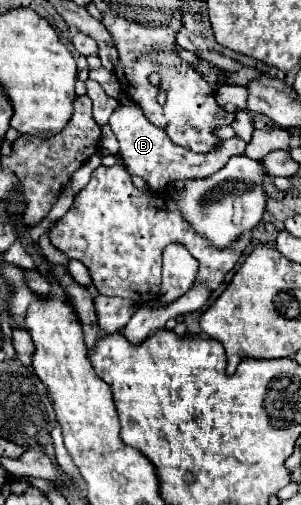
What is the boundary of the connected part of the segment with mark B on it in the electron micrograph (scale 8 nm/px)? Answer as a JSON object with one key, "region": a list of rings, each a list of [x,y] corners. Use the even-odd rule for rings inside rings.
{"region":[[[122,103],[114,110],[114,114],[110,116],[108,126],[112,128],[114,136],[120,142],[120,156],[122,156],[128,172],[132,176],[144,178],[146,184],[156,192],[164,190],[168,186],[168,182],[210,176],[210,174],[222,170],[232,156],[244,154],[244,148],[246,148],[246,142],[236,136],[236,138],[230,138],[230,140],[222,140],[220,148],[216,148],[214,152],[196,154],[192,150],[186,150],[186,148],[174,144],[162,128],[150,124],[144,118],[144,114],[142,114],[142,110],[139,107]]]}

